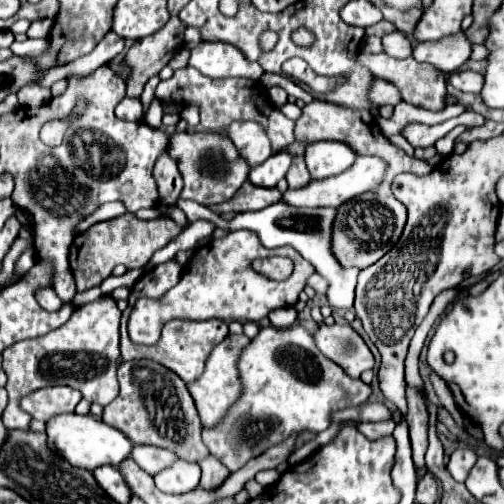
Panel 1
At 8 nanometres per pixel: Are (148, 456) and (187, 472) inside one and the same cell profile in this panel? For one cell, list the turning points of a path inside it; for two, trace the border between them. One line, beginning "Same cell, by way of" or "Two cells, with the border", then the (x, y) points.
Two cells, with the border (154, 476), (160, 474), (164, 469), (171, 467), (176, 461), (179, 460)

